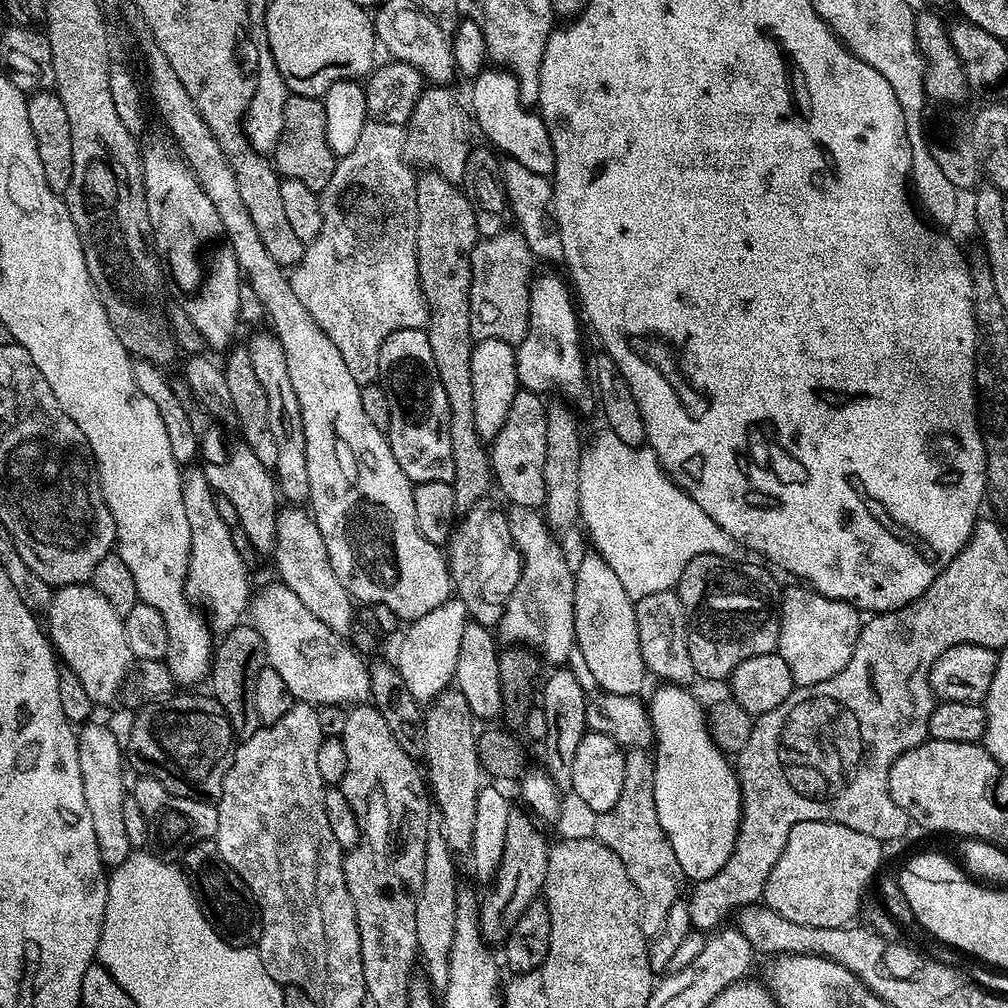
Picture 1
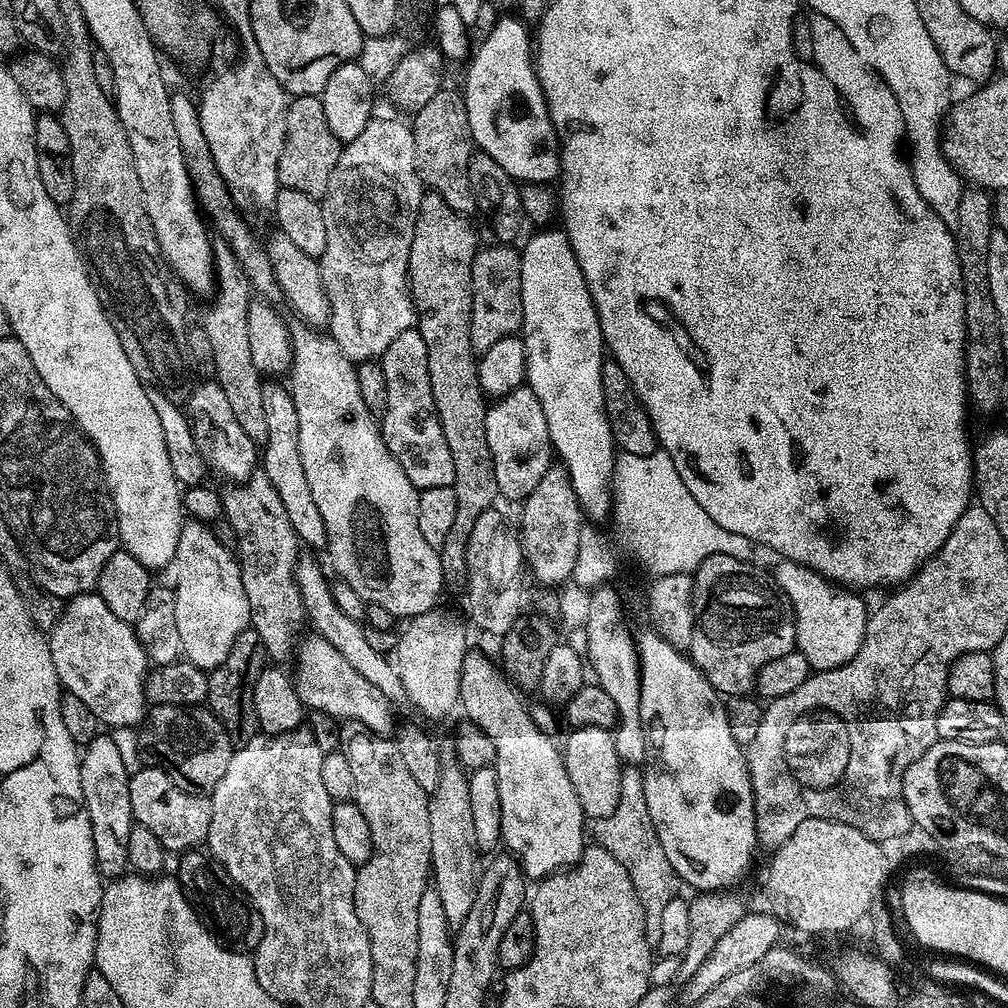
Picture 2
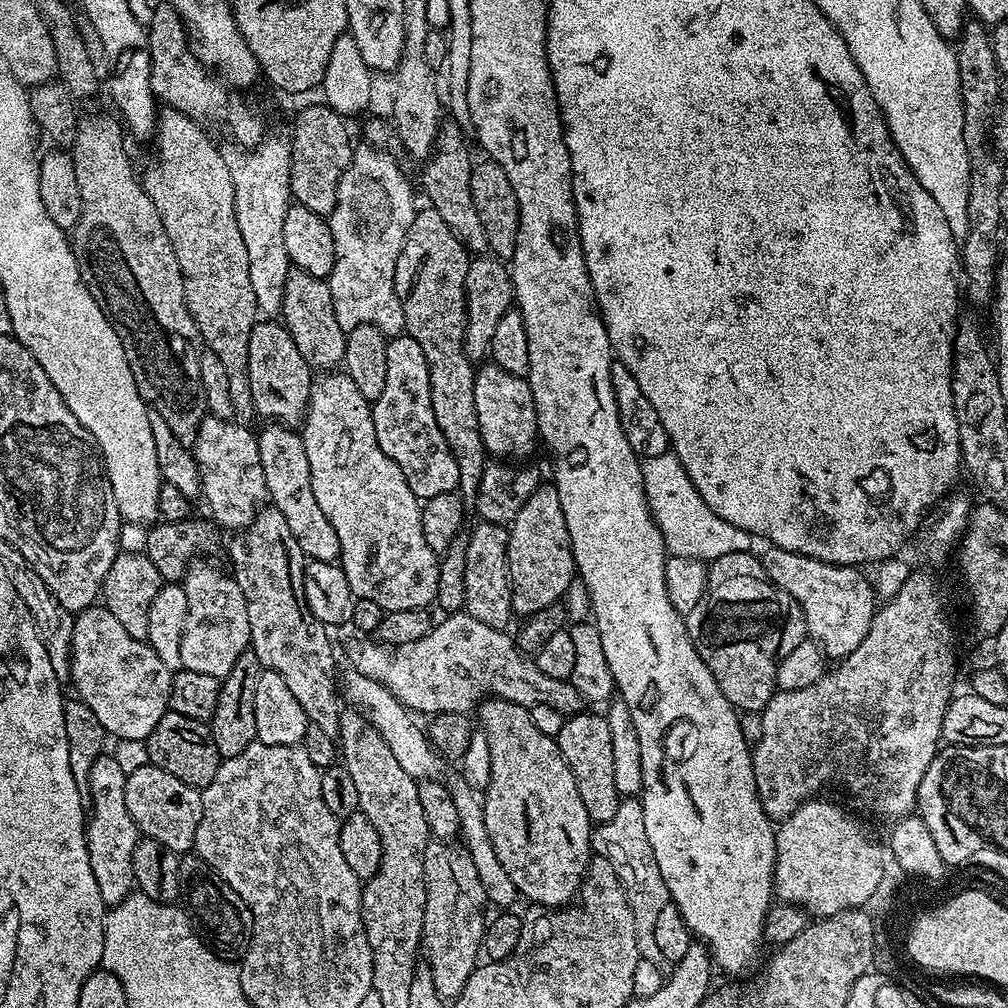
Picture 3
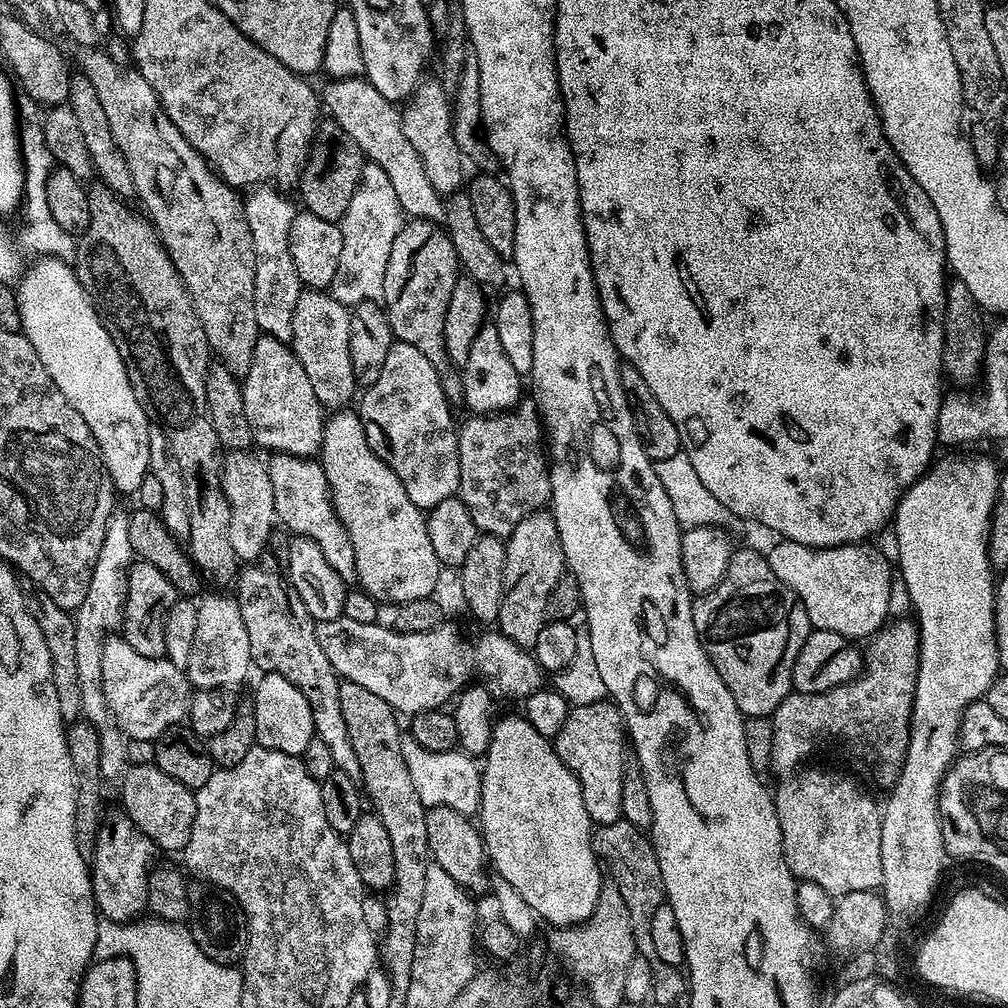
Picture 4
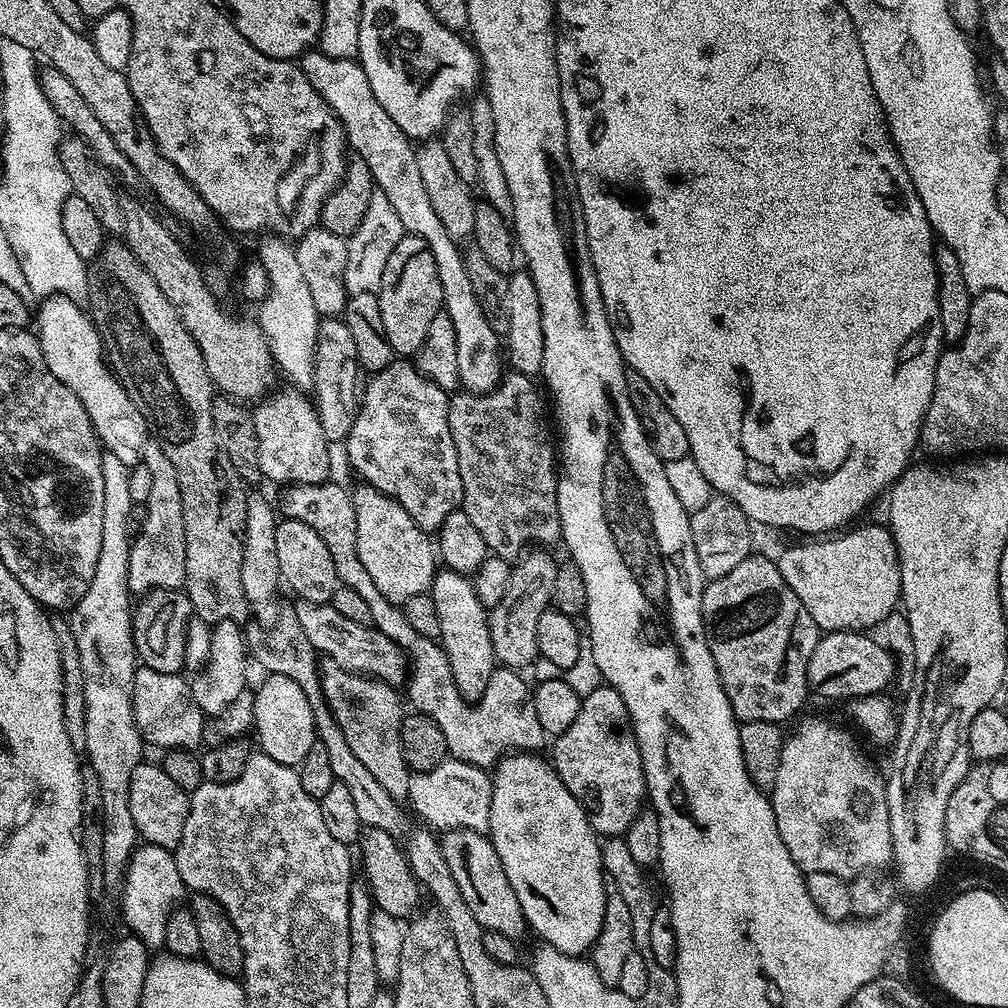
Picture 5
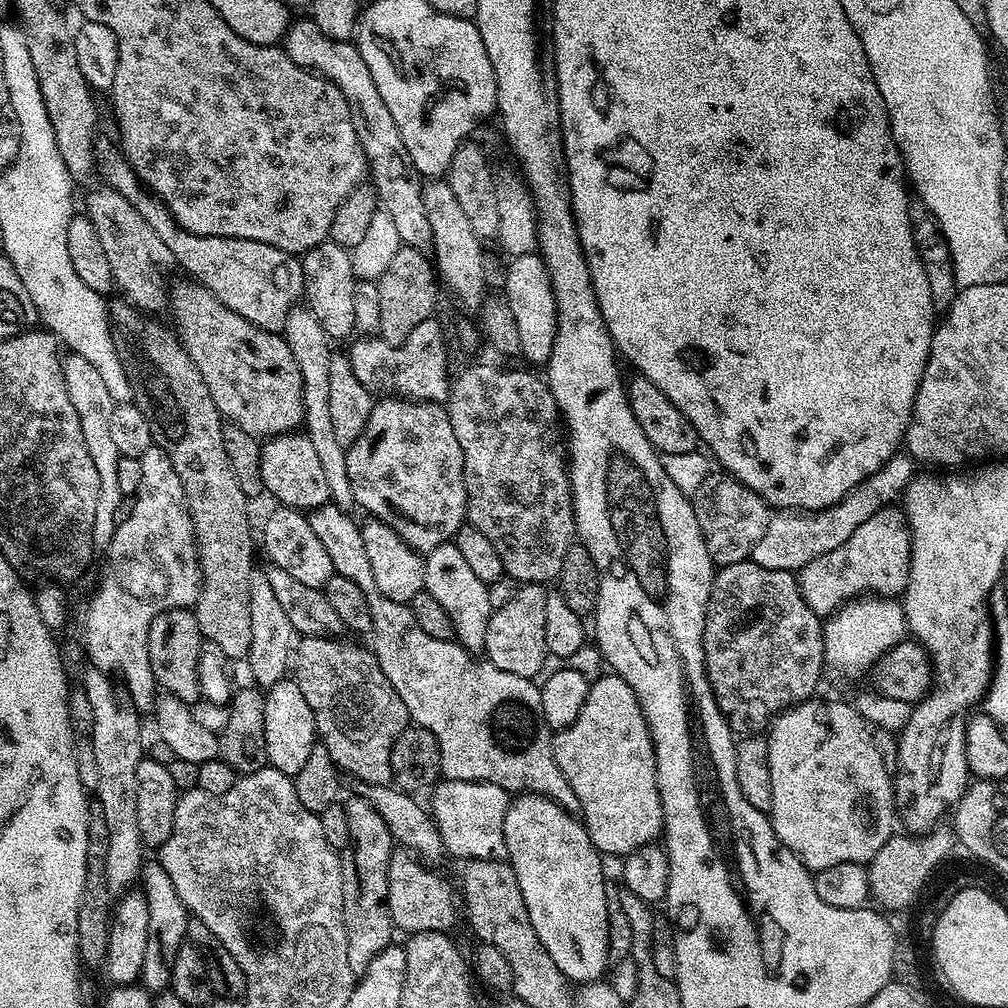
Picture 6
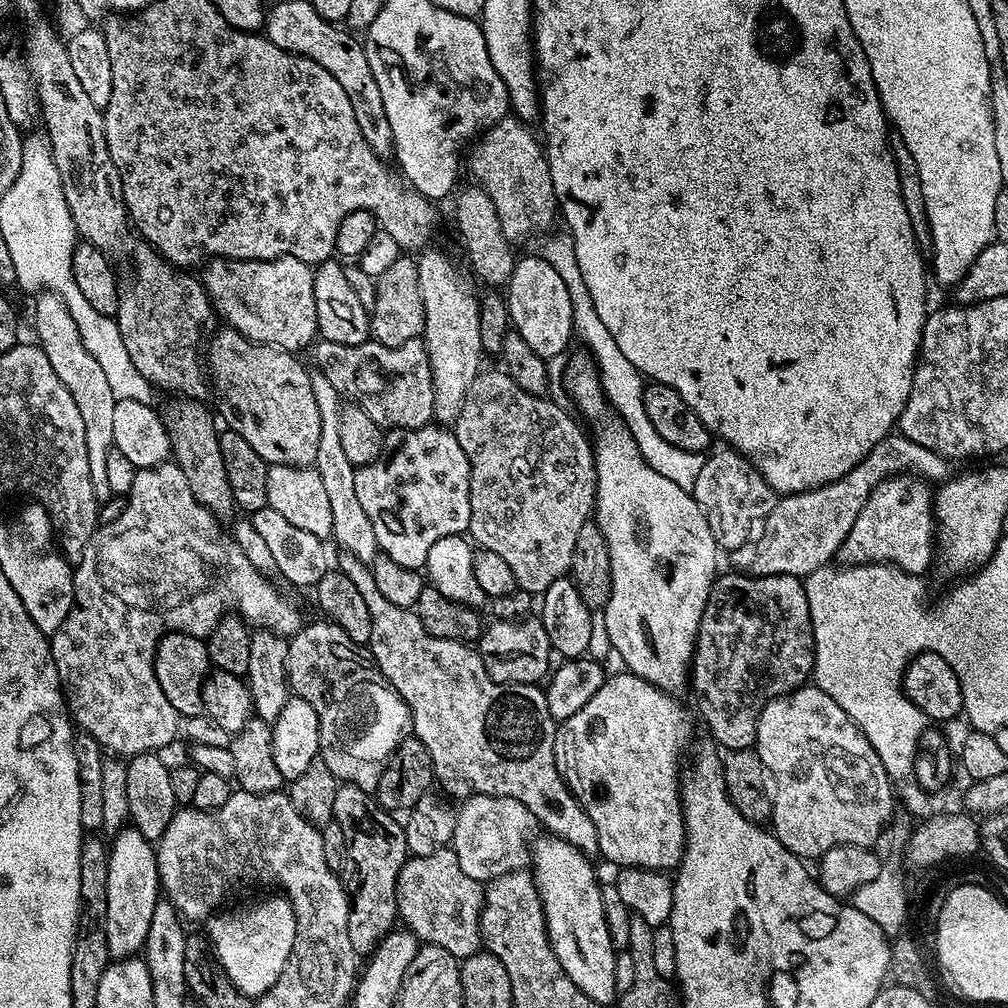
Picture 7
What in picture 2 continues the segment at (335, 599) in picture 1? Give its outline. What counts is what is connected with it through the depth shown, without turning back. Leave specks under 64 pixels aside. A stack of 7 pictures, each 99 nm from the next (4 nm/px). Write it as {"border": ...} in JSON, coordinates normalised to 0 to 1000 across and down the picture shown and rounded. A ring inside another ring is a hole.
{"border":[[[305,552],[299,553],[295,557],[294,579],[300,589],[303,612],[307,620],[312,621],[311,626],[314,630],[323,633],[333,646],[339,649],[339,653],[346,657],[355,669],[358,669],[359,673],[363,673],[365,677],[370,678],[375,685],[379,686],[387,698],[394,703],[406,703],[408,701],[407,694],[401,681],[399,681],[392,660],[382,651],[382,648],[370,644],[368,640],[364,640],[362,622],[358,619],[358,616],[351,615],[339,608],[336,600],[330,595],[328,578],[323,577],[316,562]]]}

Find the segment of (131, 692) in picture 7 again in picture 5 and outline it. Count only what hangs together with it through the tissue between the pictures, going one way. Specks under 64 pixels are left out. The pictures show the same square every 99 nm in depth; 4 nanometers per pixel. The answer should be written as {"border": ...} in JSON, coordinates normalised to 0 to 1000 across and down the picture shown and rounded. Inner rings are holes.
{"border":[[[153,438],[143,441],[141,458],[145,466],[149,466],[149,494],[146,500],[142,501],[143,521],[139,529],[134,529],[131,536],[131,545],[127,551],[127,586],[131,589],[142,589],[151,586],[152,583],[183,583],[185,573],[185,526],[181,522],[181,490],[177,482],[177,470],[173,470],[173,461],[169,454]]]}

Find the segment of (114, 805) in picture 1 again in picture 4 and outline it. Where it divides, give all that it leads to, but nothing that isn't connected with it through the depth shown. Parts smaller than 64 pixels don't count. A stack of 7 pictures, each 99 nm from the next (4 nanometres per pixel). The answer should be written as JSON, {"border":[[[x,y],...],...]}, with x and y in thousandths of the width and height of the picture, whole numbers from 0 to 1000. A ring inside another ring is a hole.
{"border":[[[116,808],[108,813],[97,827],[95,847],[89,854],[91,886],[95,904],[102,912],[125,917],[144,908],[147,900],[147,866],[153,860],[157,842],[155,836],[129,811]],[[152,852],[152,853],[151,853]]]}

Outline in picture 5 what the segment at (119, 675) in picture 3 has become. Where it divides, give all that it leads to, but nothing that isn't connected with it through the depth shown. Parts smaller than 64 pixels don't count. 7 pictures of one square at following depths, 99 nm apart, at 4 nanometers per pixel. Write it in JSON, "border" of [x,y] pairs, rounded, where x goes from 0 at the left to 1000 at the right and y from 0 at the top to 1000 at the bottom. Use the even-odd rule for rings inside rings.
{"border":[[[136,662],[131,686],[133,716],[143,737],[152,737],[166,744],[186,742],[194,744],[202,732],[203,708],[192,696],[188,676],[179,669],[157,669],[157,665]]]}

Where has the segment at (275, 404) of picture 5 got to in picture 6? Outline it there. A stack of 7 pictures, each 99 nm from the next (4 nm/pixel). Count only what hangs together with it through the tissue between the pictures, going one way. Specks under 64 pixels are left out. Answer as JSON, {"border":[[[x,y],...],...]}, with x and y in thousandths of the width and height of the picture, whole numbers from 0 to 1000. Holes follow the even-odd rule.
{"border":[[[304,431],[269,434],[259,443],[257,462],[263,489],[272,492],[281,503],[307,508],[328,497],[323,469]]]}

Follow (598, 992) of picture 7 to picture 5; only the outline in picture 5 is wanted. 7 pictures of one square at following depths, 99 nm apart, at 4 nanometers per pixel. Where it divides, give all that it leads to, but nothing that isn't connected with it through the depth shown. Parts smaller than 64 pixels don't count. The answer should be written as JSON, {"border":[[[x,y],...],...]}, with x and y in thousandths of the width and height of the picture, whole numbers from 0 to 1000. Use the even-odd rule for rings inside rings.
{"border":[[[510,746],[501,750],[495,758],[491,759],[487,772],[488,796],[486,798],[486,819],[484,820],[483,828],[488,834],[490,843],[494,843],[494,851],[498,851],[498,863],[502,863],[502,872],[505,873],[506,880],[510,882],[510,888],[514,891],[514,899],[518,899],[521,918],[527,924],[529,921],[537,929],[535,932],[539,936],[550,938],[551,942],[556,943],[558,946],[578,949],[580,946],[586,945],[587,938],[591,936],[599,914],[599,900],[601,899],[599,875],[601,866],[599,856],[595,850],[597,837],[591,825],[585,819],[583,810],[579,807],[579,801],[575,799],[573,792],[569,792],[569,788],[565,788],[565,784],[562,784],[558,772],[554,772],[554,768],[547,757],[541,751],[539,754],[536,748],[532,746]]]}

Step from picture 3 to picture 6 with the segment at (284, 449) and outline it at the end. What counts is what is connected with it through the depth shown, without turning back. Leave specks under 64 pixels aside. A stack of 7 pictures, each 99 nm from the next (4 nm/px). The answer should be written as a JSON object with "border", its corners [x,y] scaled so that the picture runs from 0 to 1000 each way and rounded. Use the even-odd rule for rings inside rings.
{"border":[[[326,498],[317,504],[311,504],[305,509],[305,514],[313,533],[319,538],[327,552],[332,570],[347,573],[347,577],[352,577],[359,584],[359,589],[363,589],[369,610],[367,634],[370,639],[367,639],[367,646],[373,651],[379,669],[383,669],[395,692],[399,692],[408,717],[427,724],[427,728],[435,732],[438,767],[445,774],[486,776],[490,780],[498,780],[505,788],[540,790],[563,806],[574,807],[573,792],[569,784],[565,784],[565,776],[562,776],[562,768],[554,764],[554,756],[550,752],[550,723],[542,716],[542,708],[538,708],[536,679],[531,674],[494,665],[494,661],[473,653],[452,638],[451,634],[427,633],[427,629],[415,621],[406,600],[391,597],[383,593],[379,585],[375,585],[375,577],[371,577],[371,565],[367,565],[367,553],[363,550],[363,542],[359,542],[358,521],[352,520],[345,511],[342,505]]]}

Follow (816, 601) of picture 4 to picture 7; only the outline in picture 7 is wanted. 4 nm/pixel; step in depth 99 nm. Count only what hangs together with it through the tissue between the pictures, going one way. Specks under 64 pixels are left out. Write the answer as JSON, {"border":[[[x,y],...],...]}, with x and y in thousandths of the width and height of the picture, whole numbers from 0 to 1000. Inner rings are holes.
{"border":[[[894,470],[872,480],[863,490],[863,494],[859,494],[859,502],[855,502],[855,510],[851,510],[851,518],[847,518],[847,526],[843,526],[831,552],[832,555],[837,555],[834,557],[841,562],[846,560],[884,560],[886,563],[894,563],[902,571],[916,572],[917,565],[924,562],[925,556],[927,560],[928,534],[926,485],[910,473]]]}

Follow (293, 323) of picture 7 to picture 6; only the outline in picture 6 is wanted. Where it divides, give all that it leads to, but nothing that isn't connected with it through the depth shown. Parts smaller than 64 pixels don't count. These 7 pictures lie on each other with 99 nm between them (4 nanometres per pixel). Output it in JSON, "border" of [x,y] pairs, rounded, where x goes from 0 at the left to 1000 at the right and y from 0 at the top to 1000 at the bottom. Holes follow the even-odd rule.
{"border":[[[103,137],[96,138],[95,166],[97,175],[103,178],[100,180],[117,192],[121,192],[121,196],[125,196],[129,200],[129,204],[133,204],[133,208],[137,208],[137,212],[141,212],[141,216],[145,216],[145,220],[152,226],[153,232],[157,232],[157,236],[161,236],[161,240],[165,240],[169,252],[173,252],[176,263],[180,267],[183,265],[188,270],[184,271],[193,281],[208,288],[208,292],[212,292],[212,296],[216,296],[216,300],[220,300],[228,308],[232,308],[232,312],[238,312],[240,315],[244,315],[244,319],[265,329],[278,329],[281,326],[284,315],[290,310],[291,305],[299,301],[302,293],[300,264],[298,258],[292,256],[291,251],[276,248],[276,244],[264,244],[264,240],[248,240],[247,238],[216,236],[215,234],[193,234],[184,230],[172,218],[167,207],[158,198],[148,193],[143,184],[139,182],[137,173],[131,168],[127,158],[123,156],[122,151],[112,140],[110,143]]]}

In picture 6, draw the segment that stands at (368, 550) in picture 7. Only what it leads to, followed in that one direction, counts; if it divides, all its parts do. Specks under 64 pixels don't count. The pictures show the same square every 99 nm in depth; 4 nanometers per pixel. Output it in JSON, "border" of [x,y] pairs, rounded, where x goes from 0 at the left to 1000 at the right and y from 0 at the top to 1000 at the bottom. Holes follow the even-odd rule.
{"border":[[[302,304],[291,305],[282,320],[280,332],[288,343],[288,351],[292,351],[292,359],[296,359],[296,367],[300,371],[300,403],[302,404],[300,425],[309,441],[312,442],[320,467],[323,469],[328,499],[335,504],[348,505],[351,497],[347,486],[347,474],[343,470],[343,446],[335,442],[327,416],[327,359],[331,352],[331,346],[328,345],[330,342],[323,327],[315,323],[315,315],[312,315],[312,312]]]}

